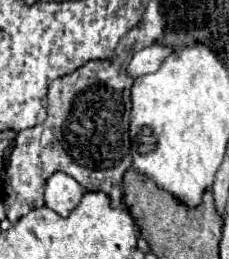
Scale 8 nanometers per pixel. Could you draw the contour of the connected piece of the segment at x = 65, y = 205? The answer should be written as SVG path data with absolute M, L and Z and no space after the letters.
M54 173L46 181L46 193L44 193L46 207L62 217L70 215L70 211L78 205L82 195L84 195L82 185L66 173Z

